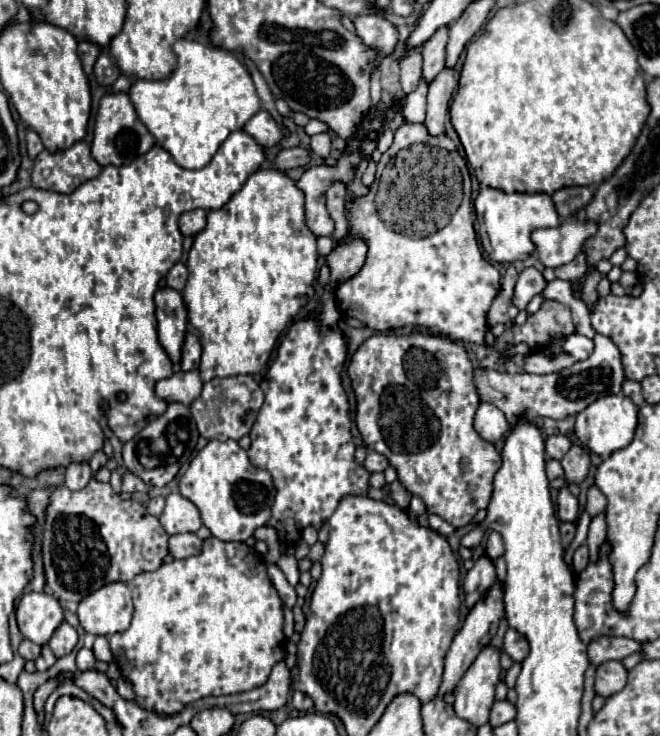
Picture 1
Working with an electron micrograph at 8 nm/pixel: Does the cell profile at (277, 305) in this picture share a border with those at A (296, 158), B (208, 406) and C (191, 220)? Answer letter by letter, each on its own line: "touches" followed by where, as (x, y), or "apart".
A: touches (278, 171)
B: touches (227, 376)
C: touches (204, 225)

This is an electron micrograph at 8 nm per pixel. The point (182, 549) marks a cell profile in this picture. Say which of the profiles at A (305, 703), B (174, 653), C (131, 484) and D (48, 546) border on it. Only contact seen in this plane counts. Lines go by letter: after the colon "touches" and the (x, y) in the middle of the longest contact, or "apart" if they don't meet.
A: apart
B: touches (191, 555)
C: apart
D: touches (167, 544)

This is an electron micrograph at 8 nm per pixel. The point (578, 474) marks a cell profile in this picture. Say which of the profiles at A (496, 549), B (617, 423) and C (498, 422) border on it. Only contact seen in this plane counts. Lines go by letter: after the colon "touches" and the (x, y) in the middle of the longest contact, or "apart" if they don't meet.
A: apart
B: touches (584, 446)
C: apart

